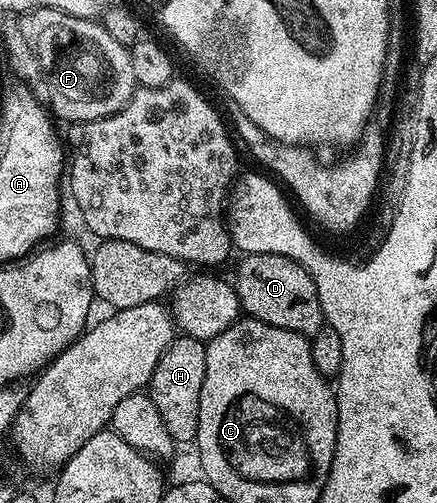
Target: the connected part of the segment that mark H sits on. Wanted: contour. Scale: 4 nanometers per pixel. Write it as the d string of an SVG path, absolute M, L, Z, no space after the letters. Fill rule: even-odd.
M188 336L174 337L173 343L163 352L159 364L155 364L155 372L151 376L147 393L159 408L159 416L163 416L163 424L167 424L167 432L171 432L174 443L196 443L199 428L199 392L203 392L203 376L207 372L206 343L198 338Z

